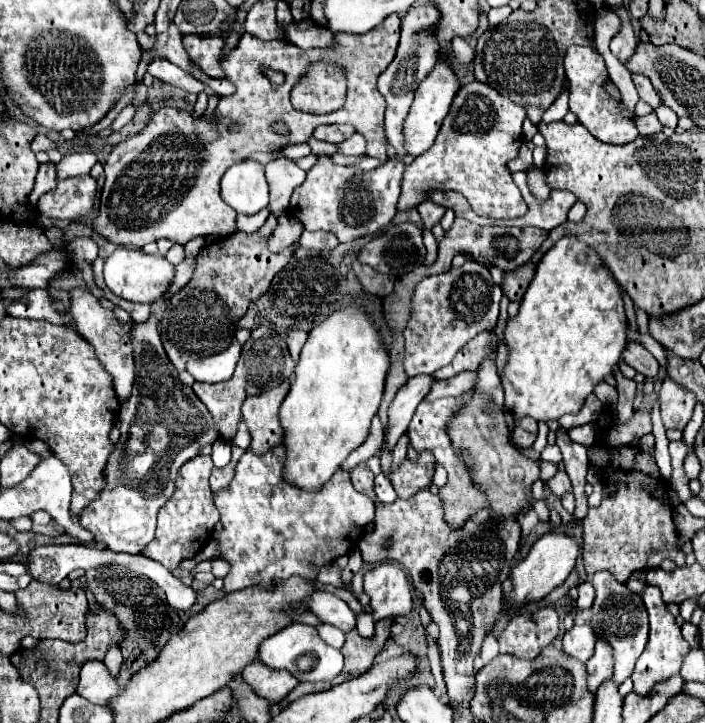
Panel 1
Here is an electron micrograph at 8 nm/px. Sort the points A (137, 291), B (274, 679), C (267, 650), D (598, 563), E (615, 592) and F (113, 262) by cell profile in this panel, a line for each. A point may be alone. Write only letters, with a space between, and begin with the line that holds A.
A F
B
C
D
E

